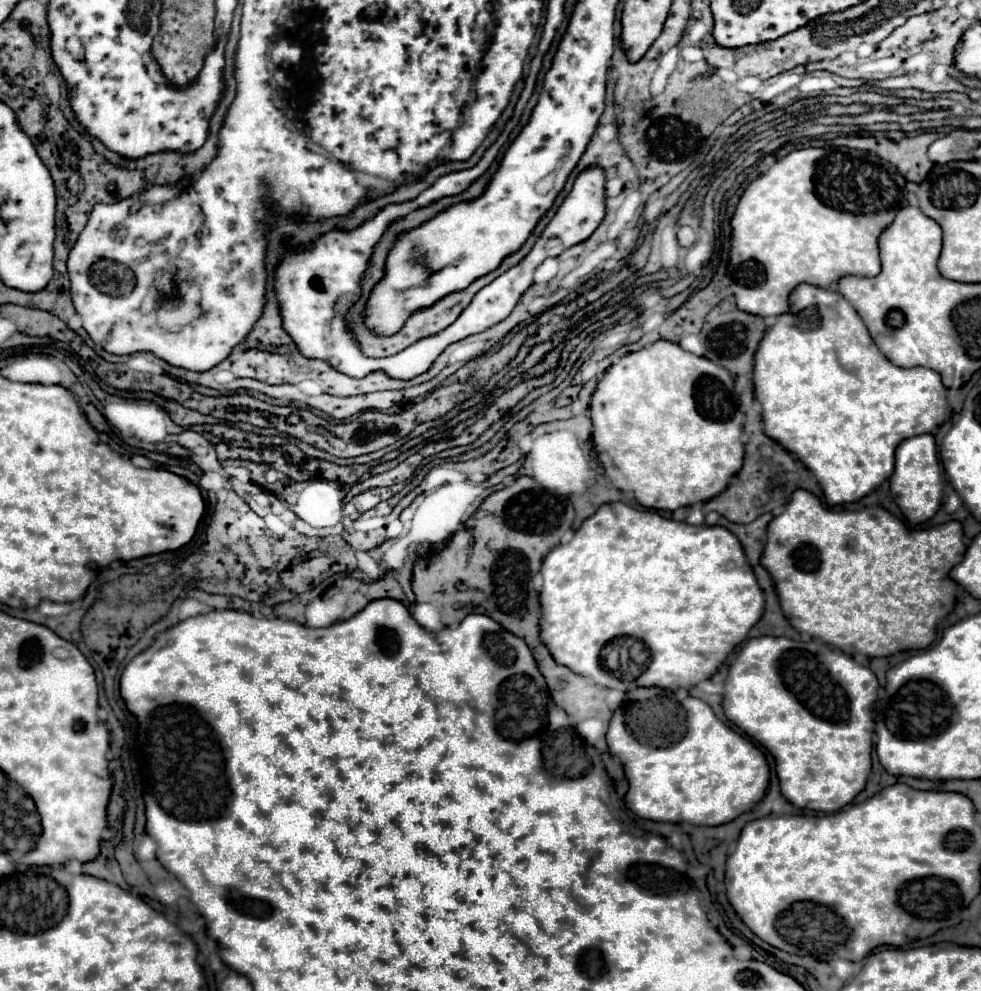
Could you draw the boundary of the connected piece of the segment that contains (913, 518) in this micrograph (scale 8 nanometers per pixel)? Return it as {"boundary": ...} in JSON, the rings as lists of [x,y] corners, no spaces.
{"boundary":[[[919,434],[919,436],[907,438],[897,446],[895,470],[889,478],[889,484],[891,484],[891,494],[897,502],[897,506],[901,508],[901,512],[905,514],[905,518],[909,520],[909,524],[913,524],[913,526],[923,524],[937,512],[937,508],[941,504],[943,482],[941,482],[937,446],[935,446],[935,438],[931,434]]]}

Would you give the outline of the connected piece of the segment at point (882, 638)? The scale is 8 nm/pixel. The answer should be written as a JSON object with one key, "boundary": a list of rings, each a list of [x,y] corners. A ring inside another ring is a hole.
{"boundary":[[[799,488],[791,494],[785,510],[779,516],[775,516],[767,526],[767,542],[765,542],[765,548],[763,548],[763,554],[761,554],[761,566],[771,574],[773,582],[775,582],[775,592],[777,592],[781,610],[797,632],[807,632],[809,636],[819,638],[825,644],[839,648],[841,652],[853,650],[853,652],[861,652],[861,655],[869,658],[887,657],[895,654],[895,652],[901,652],[901,650],[923,650],[923,648],[927,648],[935,640],[937,622],[941,618],[945,618],[955,608],[957,584],[949,578],[949,570],[963,560],[965,544],[963,544],[961,536],[963,536],[963,528],[955,520],[941,524],[941,526],[935,526],[935,528],[923,528],[923,530],[921,528],[907,528],[905,530],[905,524],[901,520],[897,520],[895,516],[891,516],[891,512],[887,512],[881,506],[853,511],[835,511],[823,504],[811,492]]]}

